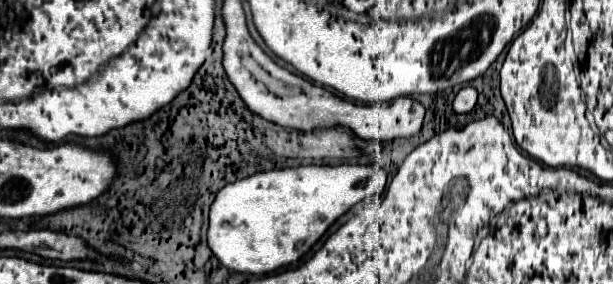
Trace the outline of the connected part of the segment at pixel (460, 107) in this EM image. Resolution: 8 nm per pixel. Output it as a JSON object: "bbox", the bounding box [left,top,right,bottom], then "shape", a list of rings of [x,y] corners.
{"bbox":[454,86,478,114],"shape":[[[470,86],[462,88],[454,98],[454,112],[458,112],[458,114],[470,112],[476,106],[476,100],[478,100],[476,88],[470,88]]]}

